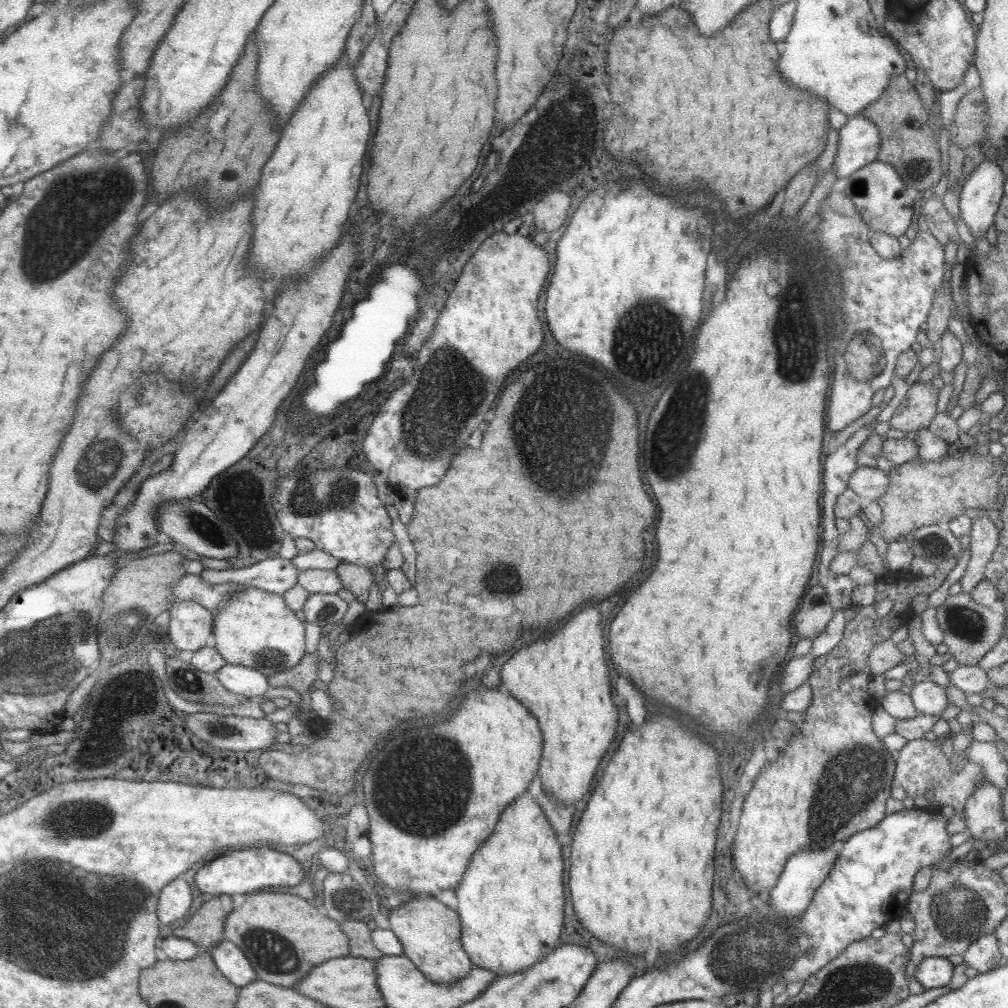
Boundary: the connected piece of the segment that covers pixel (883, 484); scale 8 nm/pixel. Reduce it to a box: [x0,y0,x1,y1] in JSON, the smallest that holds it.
[847,466,889,500]

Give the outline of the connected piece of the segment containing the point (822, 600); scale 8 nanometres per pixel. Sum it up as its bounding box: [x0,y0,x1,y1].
[793,585,834,638]

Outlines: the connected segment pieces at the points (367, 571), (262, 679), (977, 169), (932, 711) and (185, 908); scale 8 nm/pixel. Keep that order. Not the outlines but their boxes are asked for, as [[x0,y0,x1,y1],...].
[[335,563,375,604],[217,663,271,698],[958,159,1004,236],[909,680,948,716],[158,878,193,926]]

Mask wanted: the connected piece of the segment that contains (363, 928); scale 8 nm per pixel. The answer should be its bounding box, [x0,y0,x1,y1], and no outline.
[341,920,384,960]

